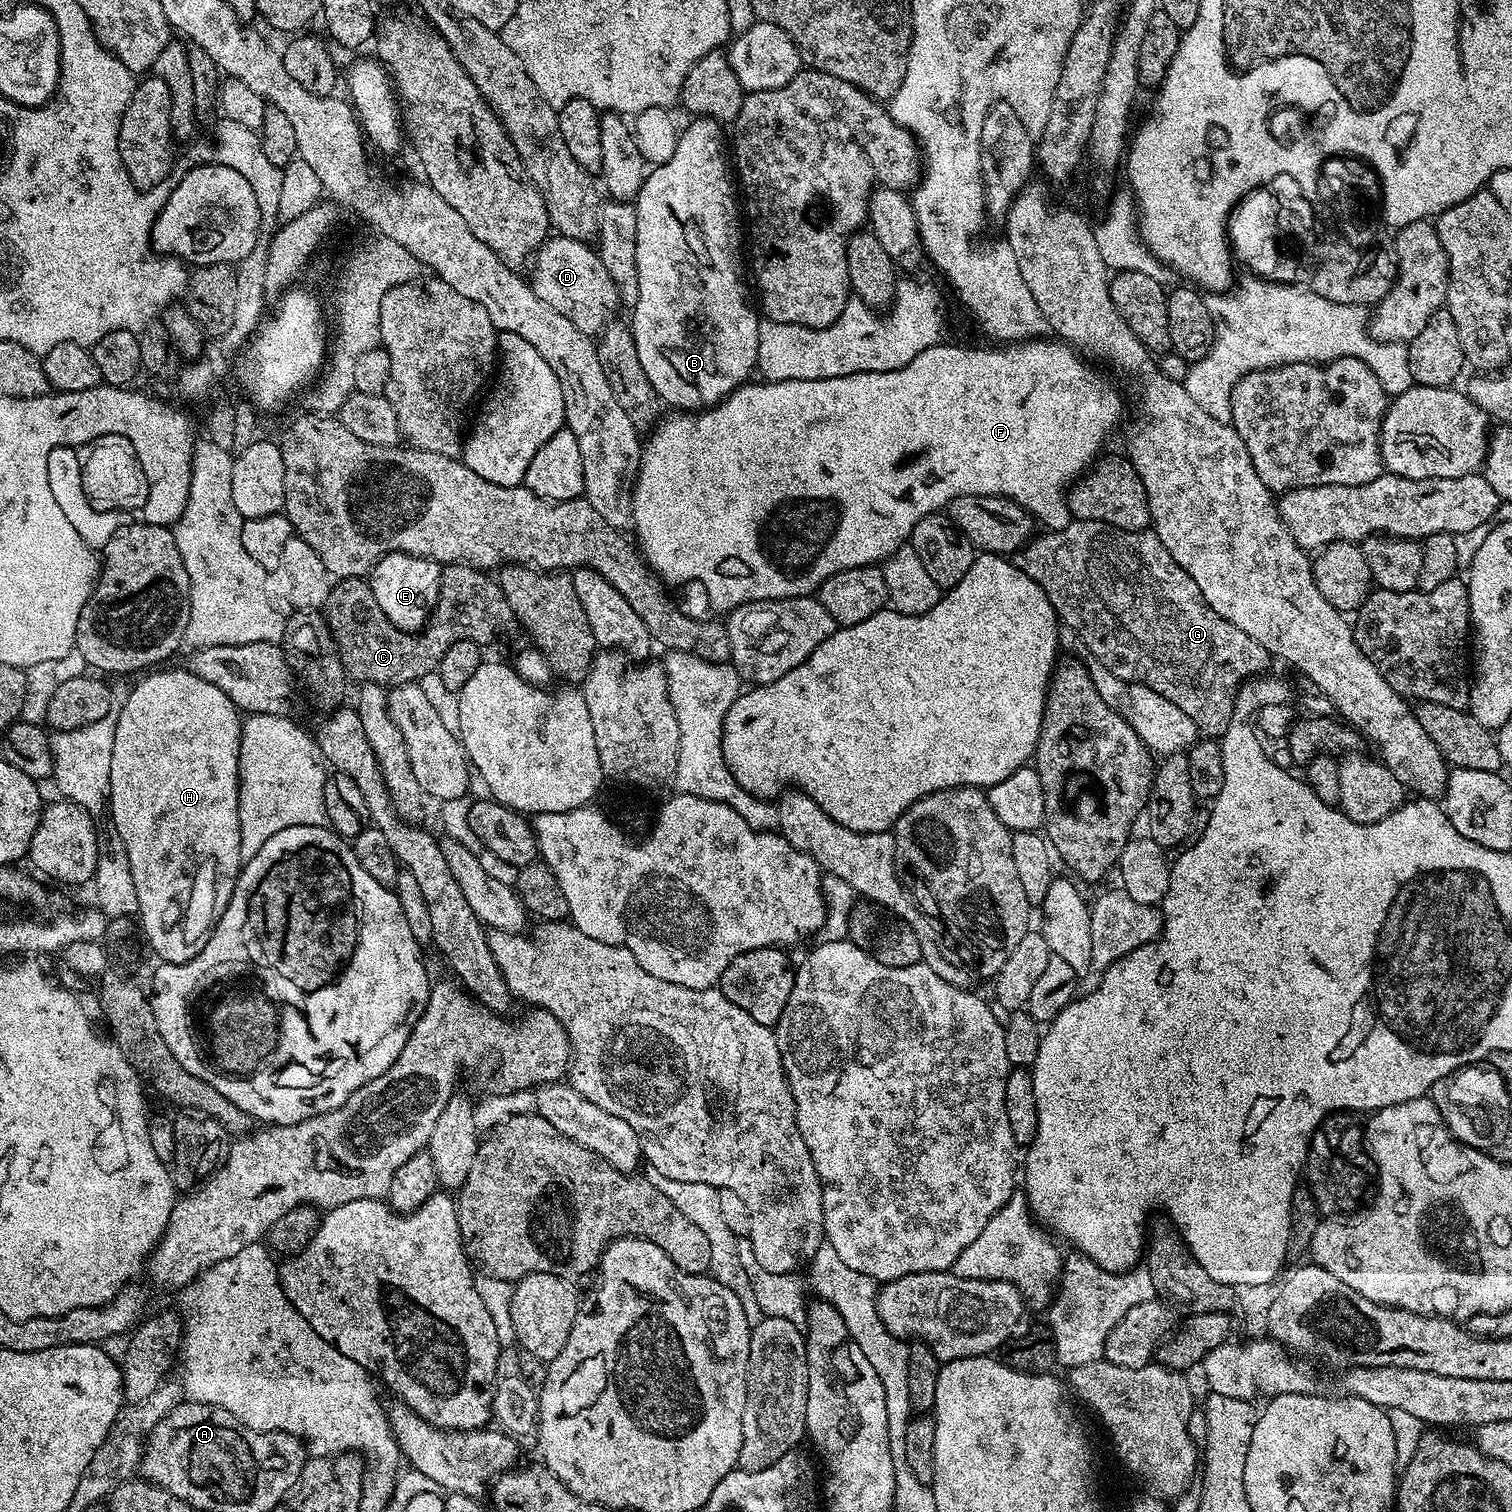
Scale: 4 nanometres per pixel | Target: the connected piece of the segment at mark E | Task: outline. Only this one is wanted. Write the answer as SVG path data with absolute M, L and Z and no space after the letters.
M405 552L386 554L372 567L370 583L382 614L394 622L403 632L417 633L428 623L432 608L440 593L440 573L442 565L421 556L411 556Z

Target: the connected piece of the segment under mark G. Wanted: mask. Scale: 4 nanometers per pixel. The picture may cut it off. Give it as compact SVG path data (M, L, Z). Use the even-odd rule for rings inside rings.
M1073 519L1065 528L1043 534L1029 539L1015 553L1015 566L1042 586L1057 617L1076 631L1087 655L1098 658L1120 680L1145 684L1162 694L1162 698L1170 698L1178 710L1194 718L1205 737L1223 737L1242 681L1269 669L1266 667L1272 663L1265 647L1210 610L1194 578L1170 558L1170 550L1162 546L1155 532L1127 532L1109 528L1102 522Z

